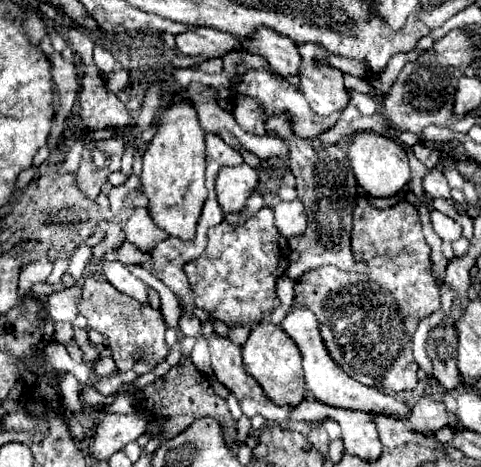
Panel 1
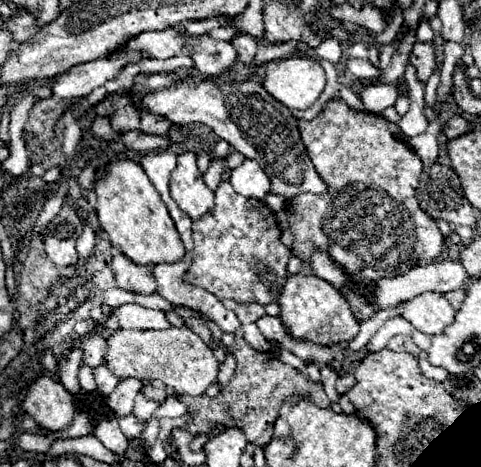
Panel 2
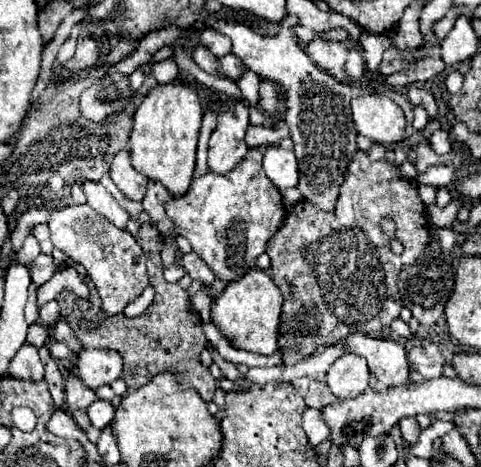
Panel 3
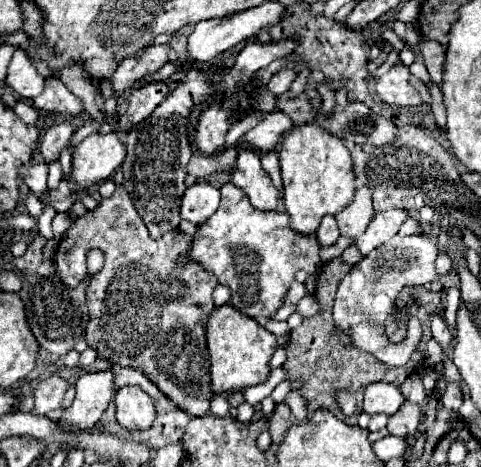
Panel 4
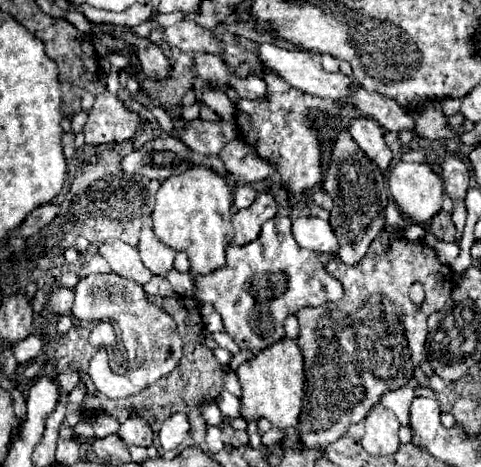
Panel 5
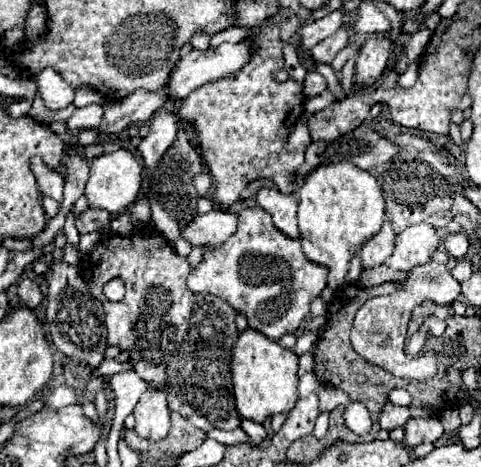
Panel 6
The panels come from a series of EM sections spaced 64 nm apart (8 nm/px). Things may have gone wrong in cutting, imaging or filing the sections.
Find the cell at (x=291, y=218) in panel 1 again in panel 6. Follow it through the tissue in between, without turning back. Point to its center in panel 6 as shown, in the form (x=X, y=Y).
(x=214, y=228)

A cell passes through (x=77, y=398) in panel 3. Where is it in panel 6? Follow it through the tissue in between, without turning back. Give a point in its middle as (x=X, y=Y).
(x=429, y=429)

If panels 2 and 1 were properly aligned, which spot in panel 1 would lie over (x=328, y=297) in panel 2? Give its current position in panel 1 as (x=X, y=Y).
(x=287, y=364)

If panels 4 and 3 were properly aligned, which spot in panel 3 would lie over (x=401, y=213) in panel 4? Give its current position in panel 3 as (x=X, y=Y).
(x=80, y=182)

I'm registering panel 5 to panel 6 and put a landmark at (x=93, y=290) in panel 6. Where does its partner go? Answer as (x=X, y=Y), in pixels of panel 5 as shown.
(x=438, y=303)

